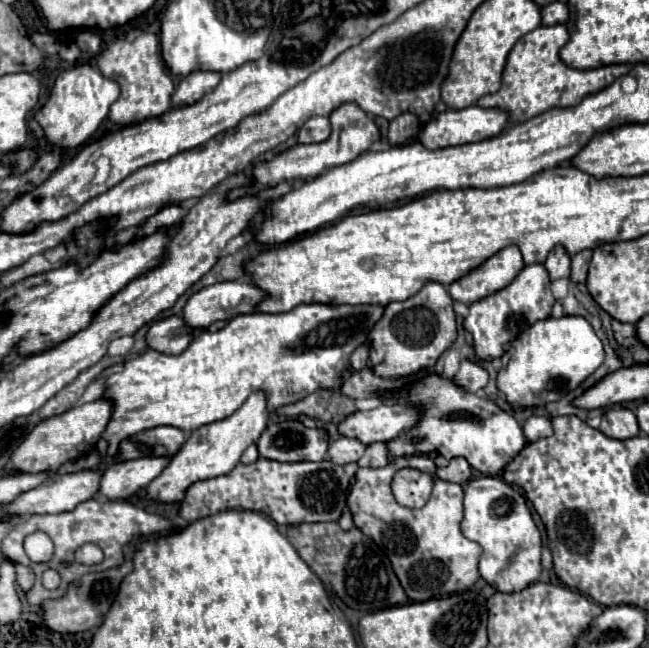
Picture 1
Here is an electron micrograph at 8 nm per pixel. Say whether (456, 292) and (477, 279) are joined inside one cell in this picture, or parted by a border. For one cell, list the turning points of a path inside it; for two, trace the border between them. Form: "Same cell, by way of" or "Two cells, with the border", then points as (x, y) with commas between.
Same cell, by way of (469, 295)

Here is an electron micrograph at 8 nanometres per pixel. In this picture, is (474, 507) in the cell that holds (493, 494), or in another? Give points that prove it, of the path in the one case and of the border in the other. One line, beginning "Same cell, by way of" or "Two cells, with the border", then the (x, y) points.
Same cell, by way of (483, 498)

